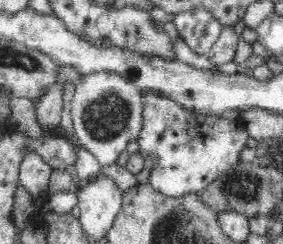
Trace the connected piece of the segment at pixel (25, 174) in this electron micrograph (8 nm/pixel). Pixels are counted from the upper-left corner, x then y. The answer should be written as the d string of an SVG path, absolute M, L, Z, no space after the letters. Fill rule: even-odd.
M24 149L19 170L19 182L31 195L44 195L48 191L48 181L53 171L33 149Z

